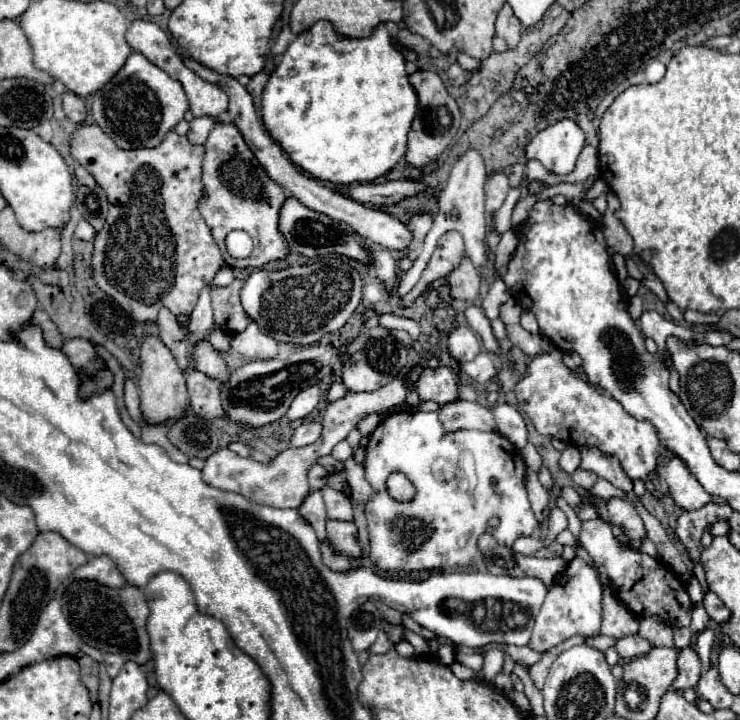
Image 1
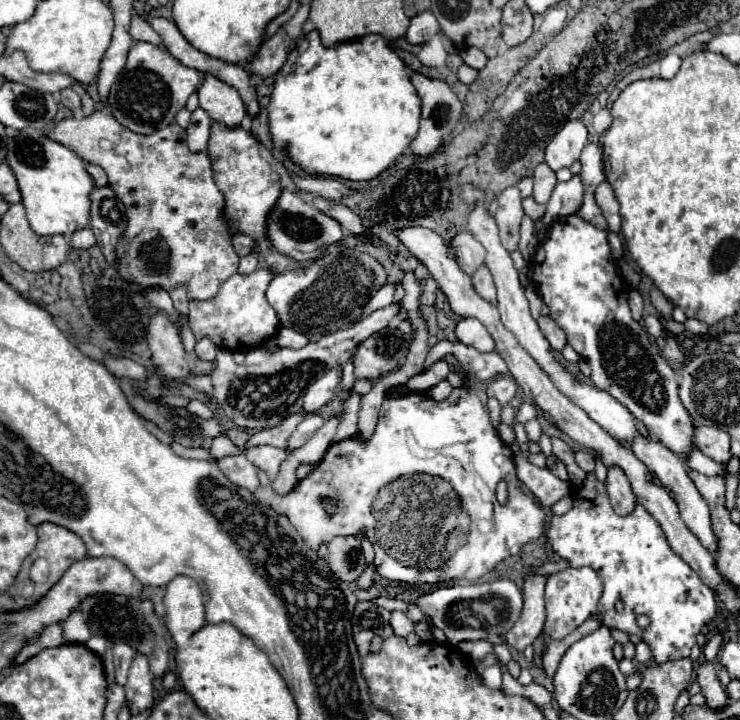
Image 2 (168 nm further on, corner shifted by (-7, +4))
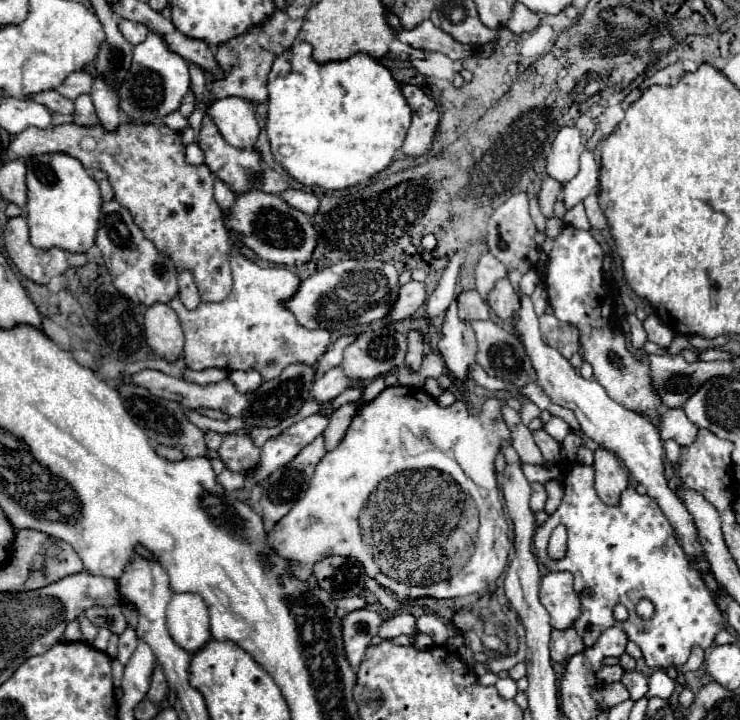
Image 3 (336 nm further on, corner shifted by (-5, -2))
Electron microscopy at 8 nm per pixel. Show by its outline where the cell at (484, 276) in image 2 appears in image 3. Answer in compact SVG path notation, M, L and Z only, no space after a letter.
M500 279L494 283L492 291L488 293L486 297L486 303L490 305L490 309L502 319L502 321L510 321L514 311L518 309L520 305L520 299L518 299L518 293L516 289L510 285L508 279Z

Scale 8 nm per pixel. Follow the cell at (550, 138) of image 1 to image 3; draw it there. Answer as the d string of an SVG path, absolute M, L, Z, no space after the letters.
M562 127L546 157L548 177L560 183L566 183L568 179L576 177L578 159L582 151L584 151L584 145L580 141L580 131L576 127Z

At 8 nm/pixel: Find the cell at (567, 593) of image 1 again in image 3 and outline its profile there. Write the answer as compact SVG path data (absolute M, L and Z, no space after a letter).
M548 573L540 581L540 603L550 613L554 629L564 631L580 617L580 593L574 591L572 573Z

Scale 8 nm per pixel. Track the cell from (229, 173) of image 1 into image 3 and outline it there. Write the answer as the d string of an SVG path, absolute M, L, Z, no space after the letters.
M204 115L198 139L198 145L206 157L204 163L236 195L256 187L256 171L262 171L262 159L254 149L238 149L228 145L208 115Z

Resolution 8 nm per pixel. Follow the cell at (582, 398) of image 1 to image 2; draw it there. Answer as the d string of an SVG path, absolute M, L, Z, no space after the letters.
M638 437L638 441L634 441L634 455L662 481L662 485L672 493L672 497L676 499L678 507L680 507L680 515L684 519L684 523L688 525L688 529L700 539L700 543L716 553L718 551L718 537L716 533L712 531L712 517L710 517L710 509L708 509L708 503L704 501L704 497L698 493L696 485L692 483L692 479L688 477L688 471L684 467L684 461L672 453L670 449L666 449L666 445L658 443L658 441L650 441L648 437Z

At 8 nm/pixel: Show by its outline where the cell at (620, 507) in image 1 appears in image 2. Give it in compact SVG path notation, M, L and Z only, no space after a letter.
M608 467L608 477L606 477L606 491L610 497L610 503L618 515L626 515L634 509L636 497L630 489L630 481L624 475L620 467Z

